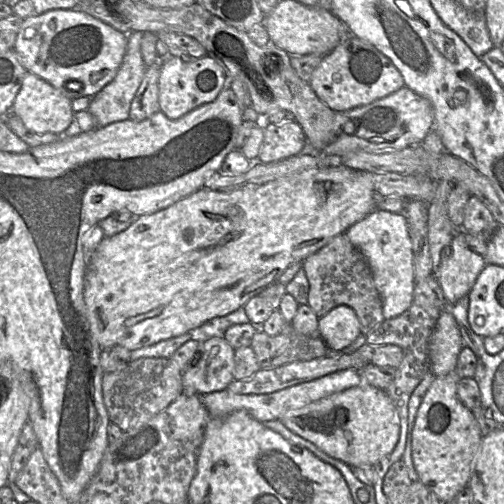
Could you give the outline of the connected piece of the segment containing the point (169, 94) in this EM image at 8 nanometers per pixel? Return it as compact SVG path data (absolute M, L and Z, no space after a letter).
M209 55L201 58L180 56L160 60L162 64L158 80L159 111L169 119L178 119L192 110L214 101L228 83L224 66Z

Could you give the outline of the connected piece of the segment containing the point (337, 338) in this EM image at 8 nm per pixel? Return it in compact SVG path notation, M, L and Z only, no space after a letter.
M341 305L318 318L318 333L328 349L342 351L360 335L360 323L353 309Z

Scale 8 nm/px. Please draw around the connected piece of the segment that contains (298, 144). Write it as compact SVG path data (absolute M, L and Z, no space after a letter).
M296 121L281 124L264 122L264 138L257 161L263 164L278 162L305 152L307 140Z

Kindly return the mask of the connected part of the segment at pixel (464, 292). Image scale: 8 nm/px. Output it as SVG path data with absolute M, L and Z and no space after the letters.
M456 234L441 254L441 263L435 273L448 305L467 296L477 277L486 266L483 256L473 252L462 234Z

